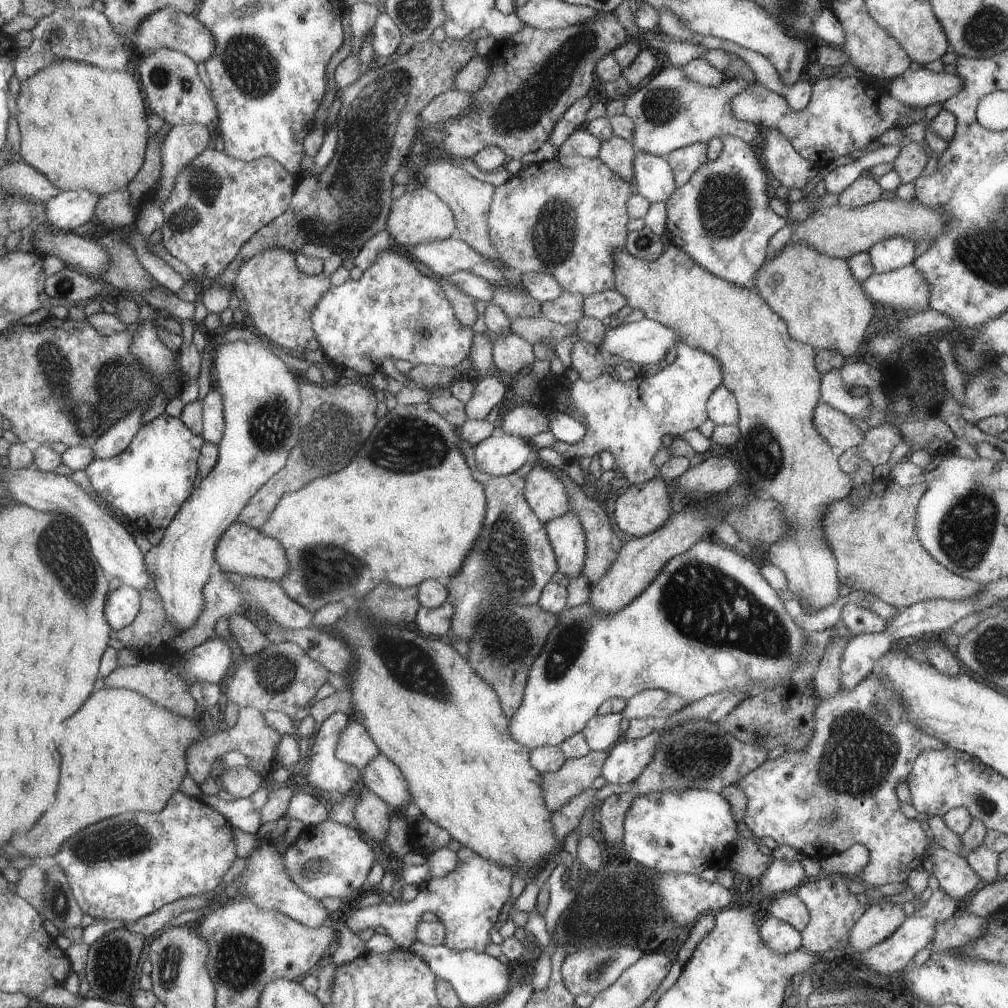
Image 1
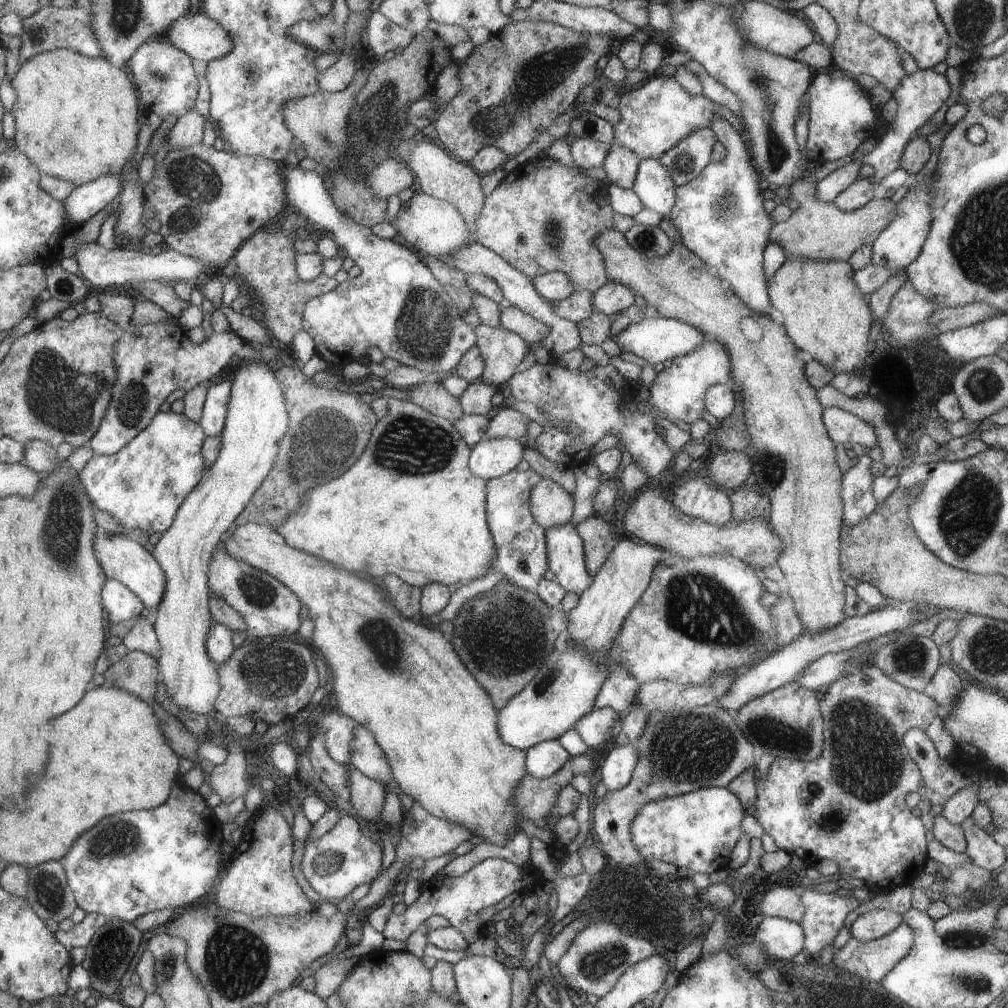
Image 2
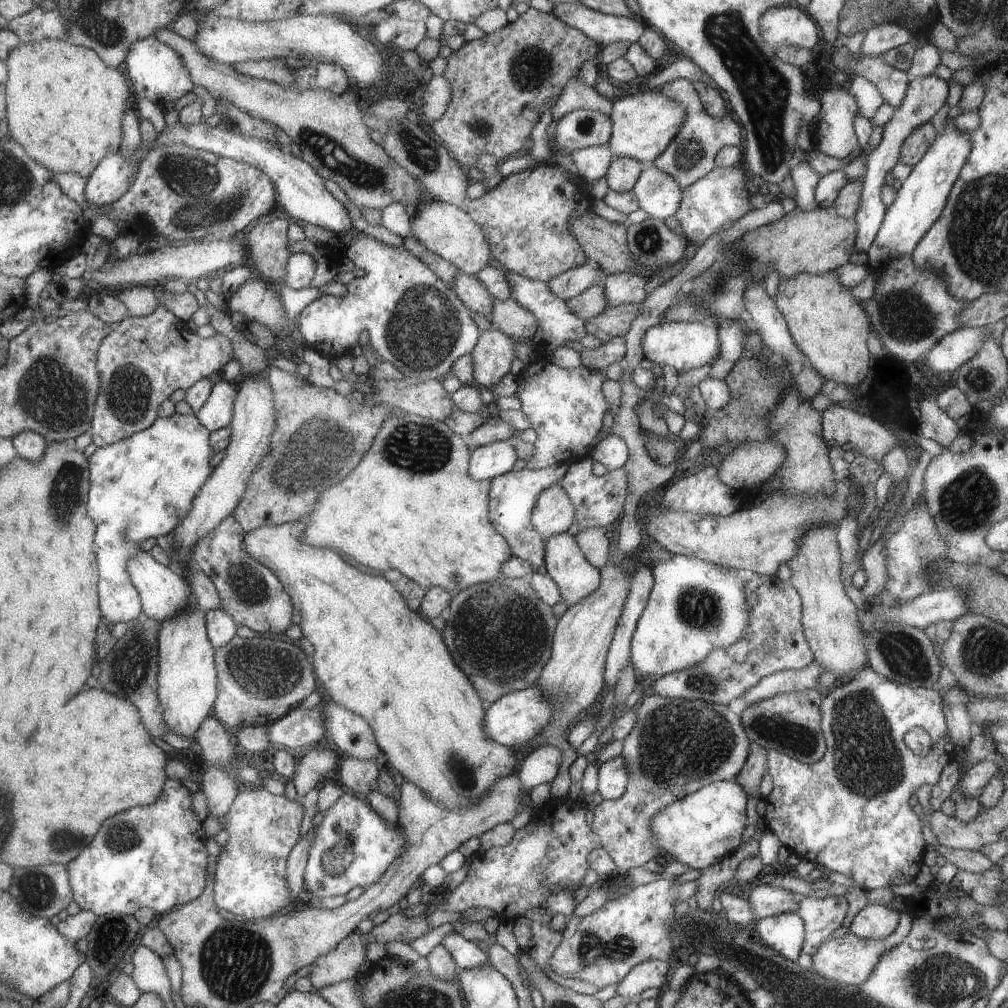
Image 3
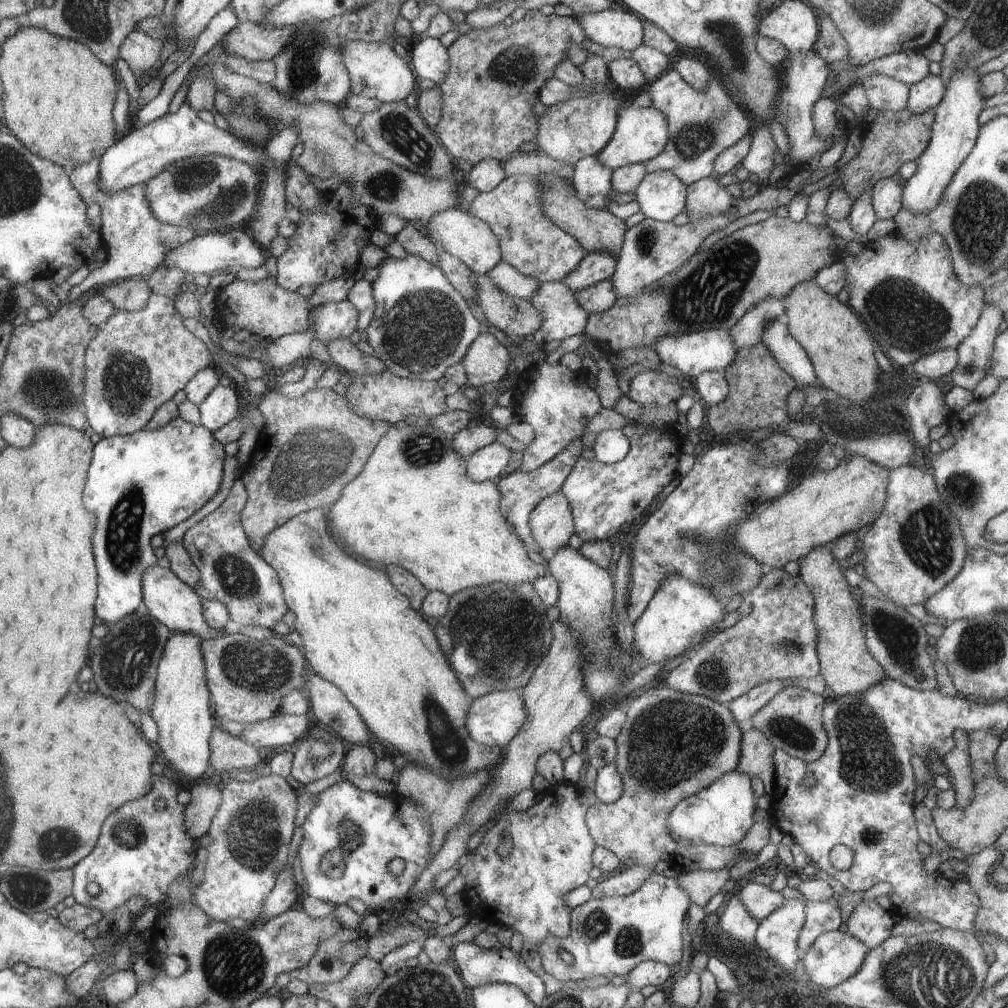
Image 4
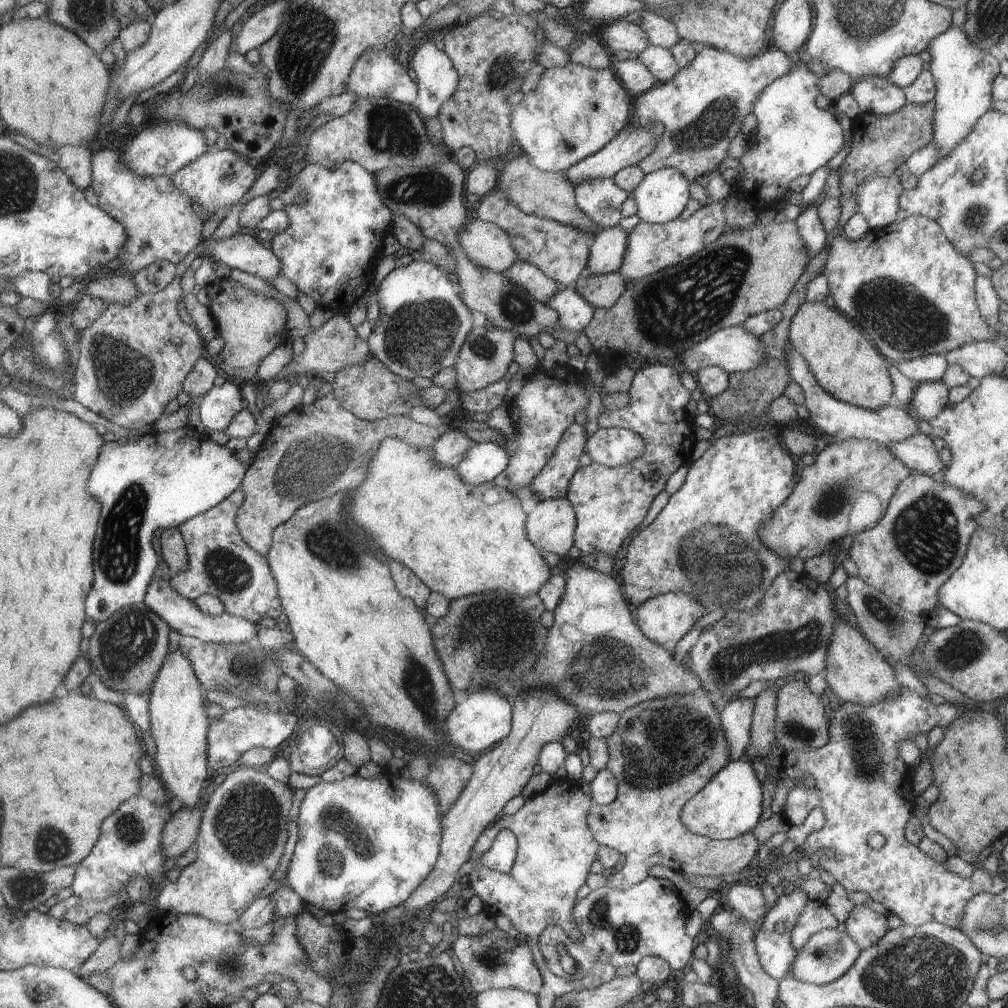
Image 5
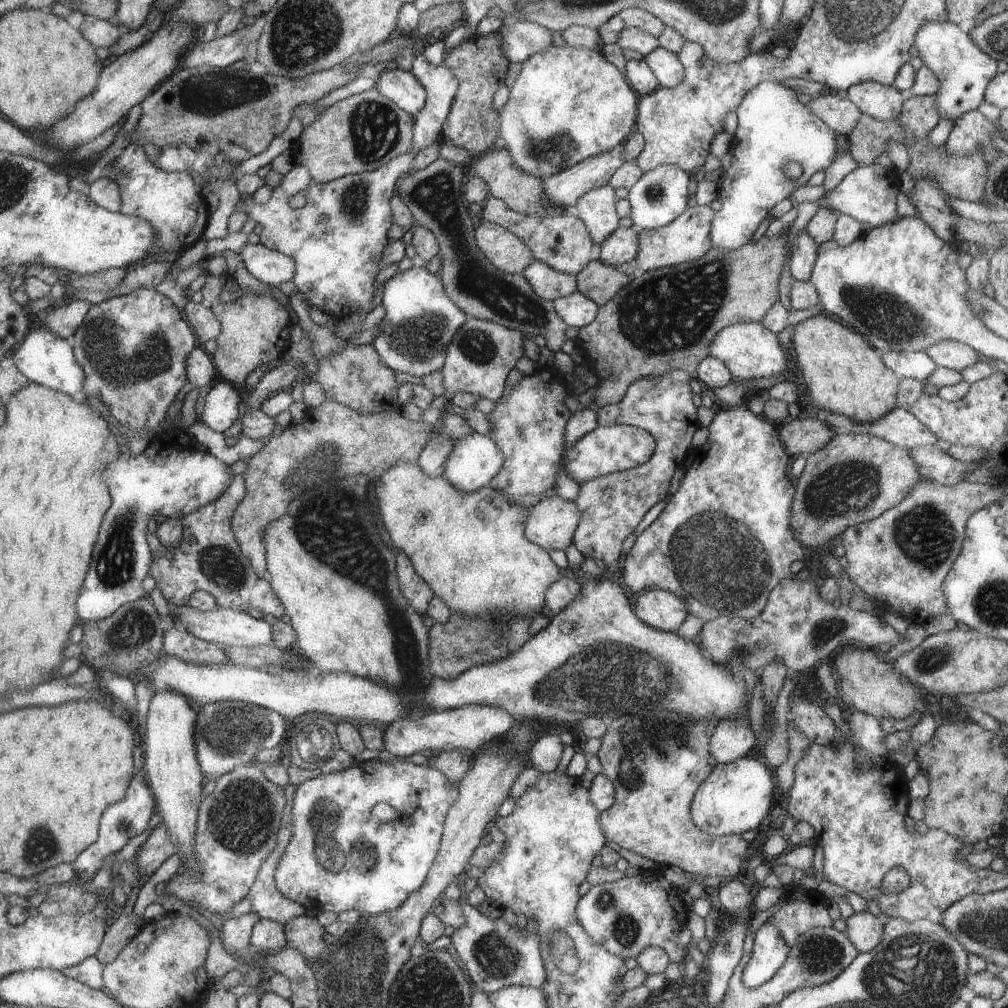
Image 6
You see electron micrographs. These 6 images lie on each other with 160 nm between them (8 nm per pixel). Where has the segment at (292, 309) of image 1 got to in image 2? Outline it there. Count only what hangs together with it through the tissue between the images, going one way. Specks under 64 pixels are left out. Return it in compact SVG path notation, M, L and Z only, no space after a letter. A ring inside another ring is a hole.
M284 231L270 234L270 238L247 241L233 256L231 265L236 268L236 276L241 283L246 282L256 292L260 302L264 305L264 322L270 334L282 342L292 344L292 338L304 330L303 314L310 299L324 295L334 290L340 284L335 278L328 278L322 274L311 281L302 279L296 274L294 258L297 258L292 246L292 239L288 240Z

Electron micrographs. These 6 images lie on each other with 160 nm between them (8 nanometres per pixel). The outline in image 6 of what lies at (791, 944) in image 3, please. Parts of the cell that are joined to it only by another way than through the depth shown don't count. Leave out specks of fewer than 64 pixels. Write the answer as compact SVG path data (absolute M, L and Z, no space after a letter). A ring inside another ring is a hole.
M766 922L755 934L752 956L741 979L746 988L759 988L773 979L789 959L789 944L776 926Z

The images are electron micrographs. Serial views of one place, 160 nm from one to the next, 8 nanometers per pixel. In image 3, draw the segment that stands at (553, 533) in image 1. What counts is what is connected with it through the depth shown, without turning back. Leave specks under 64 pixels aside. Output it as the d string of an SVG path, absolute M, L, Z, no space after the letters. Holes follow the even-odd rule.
M569 532L546 540L546 571L558 586L562 601L578 604L601 586L596 566L585 557Z

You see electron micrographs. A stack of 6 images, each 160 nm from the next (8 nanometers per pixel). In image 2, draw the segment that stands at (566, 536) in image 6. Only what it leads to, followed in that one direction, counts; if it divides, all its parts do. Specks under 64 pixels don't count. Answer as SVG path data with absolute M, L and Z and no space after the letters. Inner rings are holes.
M543 478L538 482L538 488L534 488L534 496L530 496L529 501L542 528L560 526L572 520L574 499L553 480Z

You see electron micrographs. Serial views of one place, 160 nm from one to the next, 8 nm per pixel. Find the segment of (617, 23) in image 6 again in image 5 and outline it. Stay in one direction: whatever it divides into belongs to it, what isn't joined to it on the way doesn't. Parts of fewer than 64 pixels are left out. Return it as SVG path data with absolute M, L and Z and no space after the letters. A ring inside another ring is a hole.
M646 10L630 12L624 20L640 26L648 34L650 45L672 50L672 46L681 40L674 24L653 12L646 12Z

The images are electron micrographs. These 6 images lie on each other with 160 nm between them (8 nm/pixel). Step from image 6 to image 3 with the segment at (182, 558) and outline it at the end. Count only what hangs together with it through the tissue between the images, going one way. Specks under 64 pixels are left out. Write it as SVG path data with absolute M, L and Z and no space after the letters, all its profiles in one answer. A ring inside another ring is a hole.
M230 514L194 546L192 561L212 580L222 600L222 609L239 626L248 626L260 635L266 632L284 634L284 630L292 624L293 600L290 600L289 593L276 573L246 552L245 536L240 522Z

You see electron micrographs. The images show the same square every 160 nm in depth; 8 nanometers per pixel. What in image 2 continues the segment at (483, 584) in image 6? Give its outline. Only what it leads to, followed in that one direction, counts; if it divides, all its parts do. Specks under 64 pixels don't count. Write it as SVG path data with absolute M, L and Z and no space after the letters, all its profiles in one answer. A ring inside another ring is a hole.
M390 397L388 407L386 417L380 419L377 426L373 428L369 443L357 462L344 474L306 491L295 511L290 513L290 516L280 527L276 528L276 531L285 537L286 544L292 548L310 553L339 569L370 580L378 581L383 576L394 575L401 578L406 584L422 589L430 583L456 585L462 581L471 581L486 576L497 549L488 521L488 482L476 476L469 467L472 448L464 442L451 421L428 412L420 405Z

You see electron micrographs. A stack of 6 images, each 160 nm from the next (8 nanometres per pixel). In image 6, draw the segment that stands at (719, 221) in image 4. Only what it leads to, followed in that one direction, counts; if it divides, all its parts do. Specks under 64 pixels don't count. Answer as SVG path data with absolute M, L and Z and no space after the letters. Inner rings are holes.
M697 205L688 208L668 225L651 230L640 230L639 250L636 256L637 272L646 273L665 267L677 267L705 256L713 248L711 228L717 216L716 207L716 205Z

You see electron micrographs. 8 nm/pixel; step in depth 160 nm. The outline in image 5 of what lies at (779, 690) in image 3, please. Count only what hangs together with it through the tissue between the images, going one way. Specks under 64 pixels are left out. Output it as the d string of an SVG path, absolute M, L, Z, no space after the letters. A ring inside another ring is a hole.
M736 698L722 708L721 725L730 746L730 761L741 759L750 744L753 711L752 698Z

